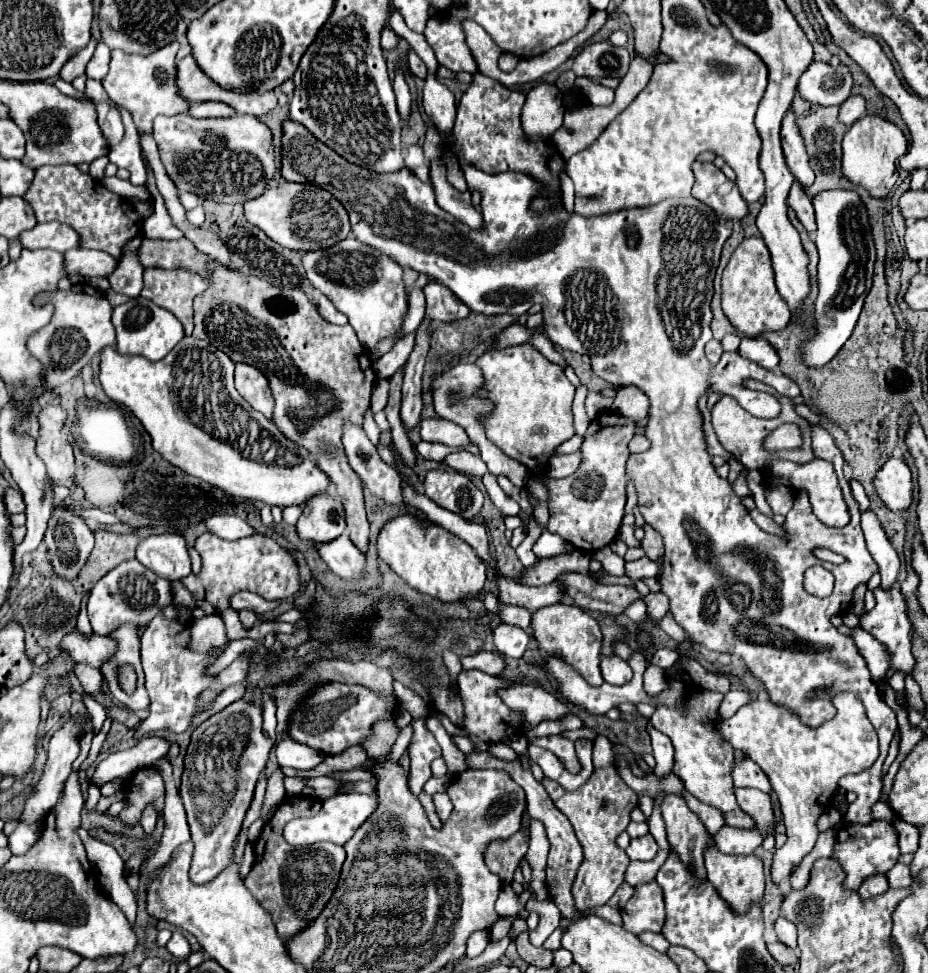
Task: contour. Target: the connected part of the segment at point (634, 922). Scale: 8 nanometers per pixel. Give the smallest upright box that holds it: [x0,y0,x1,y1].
[620,882,664,934]

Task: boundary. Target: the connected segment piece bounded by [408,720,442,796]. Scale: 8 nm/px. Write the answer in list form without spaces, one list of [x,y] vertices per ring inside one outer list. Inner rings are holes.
[[[424,720],[414,722],[414,736],[408,746],[408,754],[412,760],[410,766],[410,790],[418,796],[422,792],[422,786],[428,778],[432,778],[430,764],[432,760],[442,756],[442,750],[436,742],[436,738],[426,730]]]

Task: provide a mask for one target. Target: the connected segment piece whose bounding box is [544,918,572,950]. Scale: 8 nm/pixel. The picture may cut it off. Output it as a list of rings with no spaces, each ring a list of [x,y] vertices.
[[[562,918],[560,920],[560,926],[550,934],[550,938],[544,942],[544,948],[548,948],[548,950],[558,950],[561,948],[561,938],[564,930],[568,924],[572,922],[571,919]]]

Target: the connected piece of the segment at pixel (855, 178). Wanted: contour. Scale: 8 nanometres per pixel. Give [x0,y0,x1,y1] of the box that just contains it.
[842,114,908,198]

